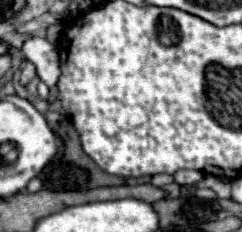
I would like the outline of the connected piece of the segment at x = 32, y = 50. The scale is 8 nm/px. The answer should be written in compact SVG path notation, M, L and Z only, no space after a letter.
M27 38L21 46L21 54L31 60L36 66L38 77L49 88L53 88L59 80L59 51L51 42L47 42L45 38Z

